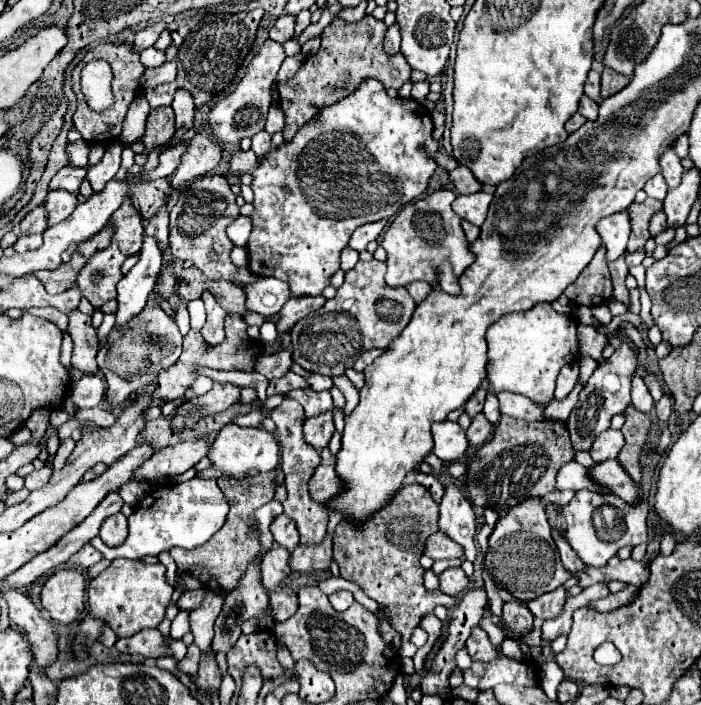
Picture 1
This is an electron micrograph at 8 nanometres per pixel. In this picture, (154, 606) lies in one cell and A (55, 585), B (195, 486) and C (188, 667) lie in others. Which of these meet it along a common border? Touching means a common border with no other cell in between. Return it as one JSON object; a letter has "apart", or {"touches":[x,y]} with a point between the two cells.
{"A":{"touches":[85,598]},"B":{"touches":[125,558]},"C":"apart"}

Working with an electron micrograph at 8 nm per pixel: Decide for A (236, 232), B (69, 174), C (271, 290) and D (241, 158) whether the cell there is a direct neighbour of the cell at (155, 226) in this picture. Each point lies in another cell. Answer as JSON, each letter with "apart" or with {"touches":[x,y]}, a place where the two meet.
{"A":"apart","B":"apart","C":"apart","D":"apart"}

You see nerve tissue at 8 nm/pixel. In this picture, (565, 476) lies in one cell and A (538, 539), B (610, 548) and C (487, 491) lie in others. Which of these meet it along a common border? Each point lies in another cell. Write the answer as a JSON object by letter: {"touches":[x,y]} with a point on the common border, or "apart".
{"A":"apart","B":{"touches":[590,489]},"C":{"touches":[557,472]}}

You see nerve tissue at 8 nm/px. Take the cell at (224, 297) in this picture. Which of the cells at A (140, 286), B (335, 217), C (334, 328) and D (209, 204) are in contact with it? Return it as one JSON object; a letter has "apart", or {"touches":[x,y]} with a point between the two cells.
{"A":"apart","B":"apart","C":"apart","D":{"touches":[220,280]}}

